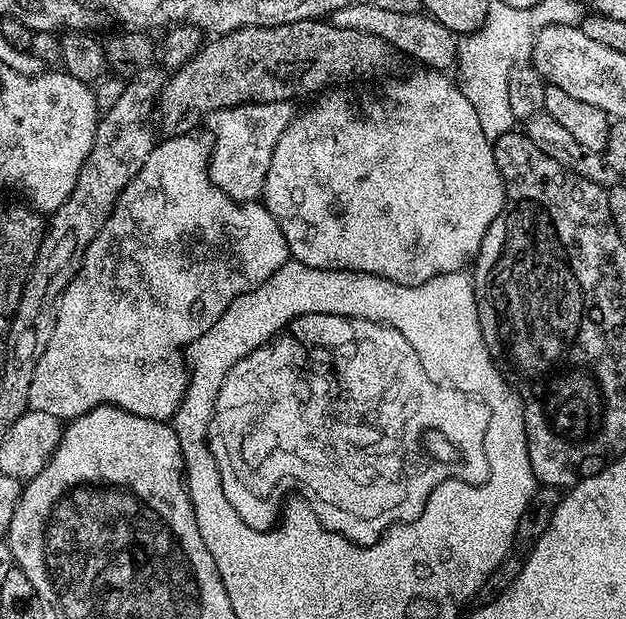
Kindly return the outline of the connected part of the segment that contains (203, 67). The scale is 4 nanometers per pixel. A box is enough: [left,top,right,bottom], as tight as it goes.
[158,20,402,137]

